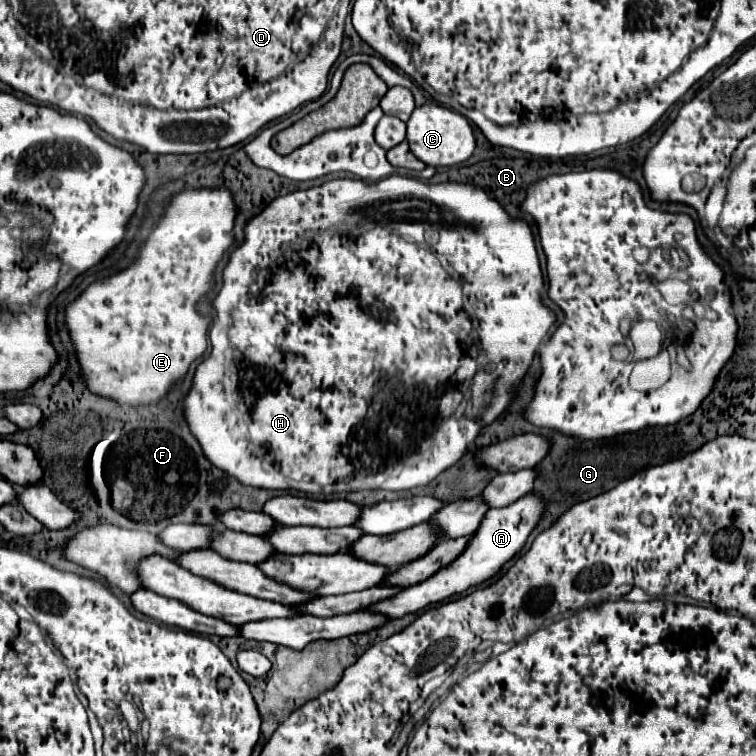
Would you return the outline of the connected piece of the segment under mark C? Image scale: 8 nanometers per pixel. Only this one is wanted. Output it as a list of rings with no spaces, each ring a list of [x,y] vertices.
[[[425,103],[421,107],[415,107],[415,113],[407,121],[407,141],[415,157],[431,167],[449,167],[463,163],[475,151],[475,135],[469,121],[461,113],[439,103]]]

